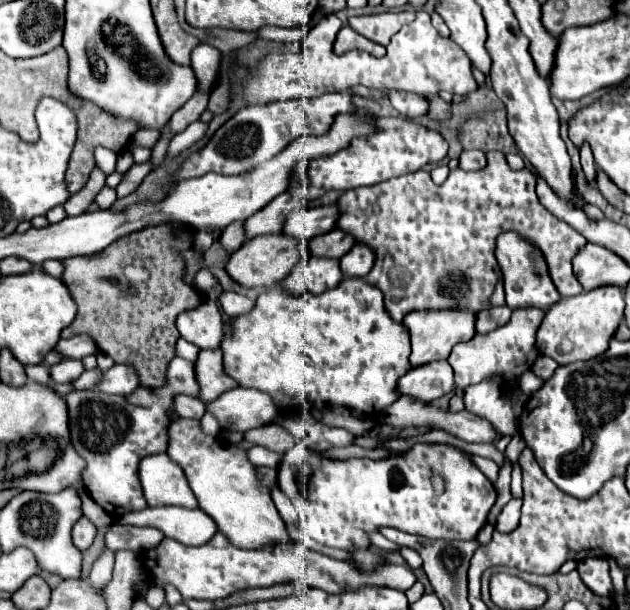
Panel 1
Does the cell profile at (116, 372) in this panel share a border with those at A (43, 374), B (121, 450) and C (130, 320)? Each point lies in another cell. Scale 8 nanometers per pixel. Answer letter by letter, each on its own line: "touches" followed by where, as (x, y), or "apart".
A: apart
B: touches (116, 394)
C: touches (134, 368)

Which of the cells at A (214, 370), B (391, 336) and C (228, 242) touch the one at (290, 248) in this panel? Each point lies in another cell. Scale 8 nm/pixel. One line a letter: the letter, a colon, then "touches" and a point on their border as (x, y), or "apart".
A: apart
B: touches (270, 286)
C: touches (241, 246)

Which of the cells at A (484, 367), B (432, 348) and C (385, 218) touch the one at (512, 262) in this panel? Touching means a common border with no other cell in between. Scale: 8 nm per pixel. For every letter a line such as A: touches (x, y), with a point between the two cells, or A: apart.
A: touches (529, 306)
B: apart
C: touches (537, 247)

